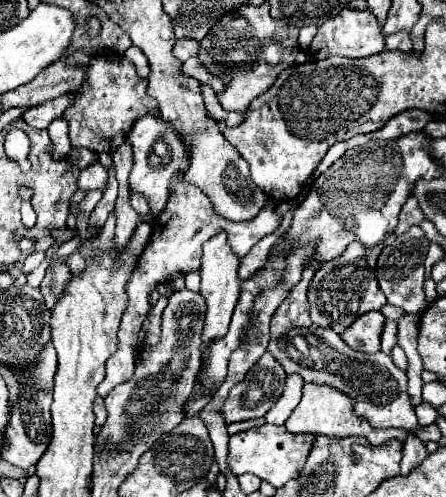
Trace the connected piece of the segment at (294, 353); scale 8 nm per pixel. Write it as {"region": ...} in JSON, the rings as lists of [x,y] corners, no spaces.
{"region":[[[312,265],[302,271],[300,283],[288,293],[282,305],[272,315],[270,331],[272,339],[268,343],[268,353],[284,367],[288,375],[298,373],[306,383],[326,383],[338,387],[338,391],[354,397],[356,413],[366,417],[370,425],[386,429],[386,427],[404,427],[404,429],[418,429],[418,419],[414,415],[414,407],[408,395],[408,377],[406,371],[398,369],[390,355],[386,353],[360,353],[350,349],[338,333],[332,329],[322,329],[314,325],[308,317],[308,301],[306,289],[310,279],[314,277],[320,265]]]}

